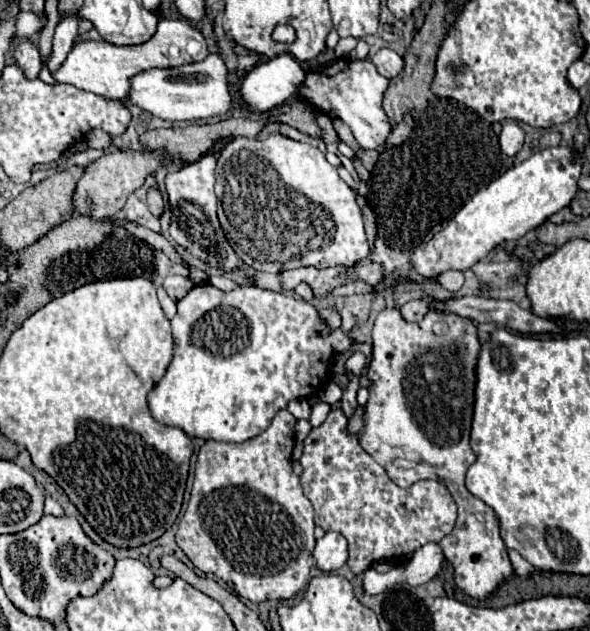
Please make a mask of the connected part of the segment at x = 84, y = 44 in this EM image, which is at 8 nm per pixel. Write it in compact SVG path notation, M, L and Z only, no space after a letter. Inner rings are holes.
M163 19L157 25L155 35L143 45L111 45L109 41L75 41L67 59L53 73L57 83L69 83L77 89L85 89L107 99L125 99L129 93L129 79L139 71L151 67L179 67L185 63L203 61L209 55L203 35L187 19ZM191 41L199 43L199 51L193 51Z

